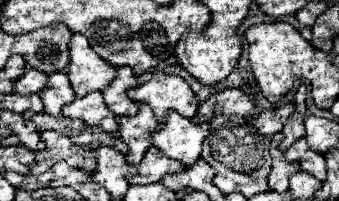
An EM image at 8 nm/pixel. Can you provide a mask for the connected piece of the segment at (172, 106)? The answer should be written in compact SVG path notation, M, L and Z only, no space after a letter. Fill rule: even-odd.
M162 74L140 86L132 86L128 96L134 102L148 104L158 122L164 122L168 110L176 110L182 116L194 116L200 104L186 80L172 74Z

